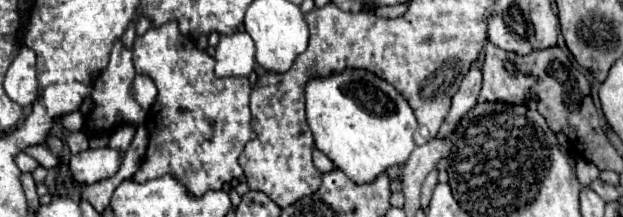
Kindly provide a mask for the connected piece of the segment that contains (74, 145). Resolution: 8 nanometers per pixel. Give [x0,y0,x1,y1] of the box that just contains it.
[67,131,89,154]

